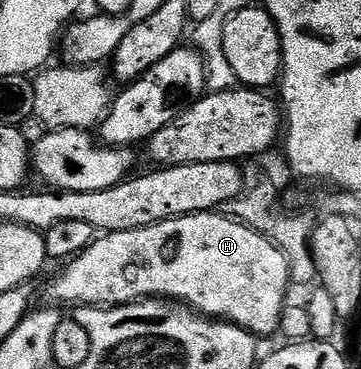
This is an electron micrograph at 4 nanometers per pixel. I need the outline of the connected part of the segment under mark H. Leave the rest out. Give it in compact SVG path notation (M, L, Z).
M221 212L208 214L184 214L147 228L131 232L102 233L94 237L92 244L68 263L58 278L49 282L50 303L73 302L83 306L126 306L128 302L140 302L143 298L176 300L190 310L214 320L233 322L254 336L278 333L277 325L283 308L287 305L285 289L290 289L289 260L278 249L251 227L233 216Z

